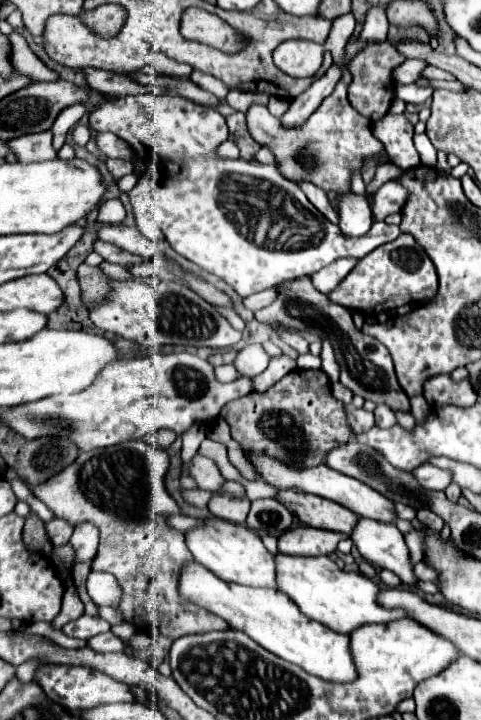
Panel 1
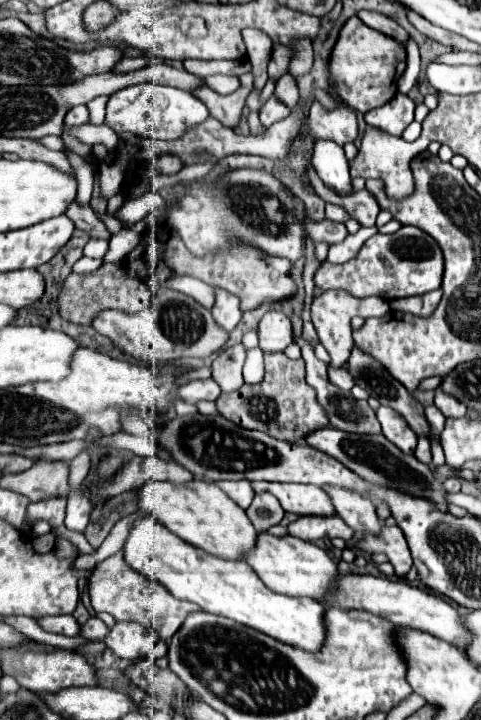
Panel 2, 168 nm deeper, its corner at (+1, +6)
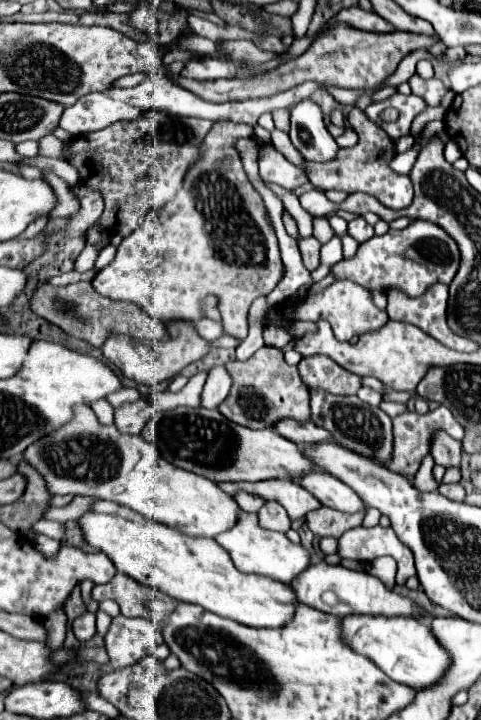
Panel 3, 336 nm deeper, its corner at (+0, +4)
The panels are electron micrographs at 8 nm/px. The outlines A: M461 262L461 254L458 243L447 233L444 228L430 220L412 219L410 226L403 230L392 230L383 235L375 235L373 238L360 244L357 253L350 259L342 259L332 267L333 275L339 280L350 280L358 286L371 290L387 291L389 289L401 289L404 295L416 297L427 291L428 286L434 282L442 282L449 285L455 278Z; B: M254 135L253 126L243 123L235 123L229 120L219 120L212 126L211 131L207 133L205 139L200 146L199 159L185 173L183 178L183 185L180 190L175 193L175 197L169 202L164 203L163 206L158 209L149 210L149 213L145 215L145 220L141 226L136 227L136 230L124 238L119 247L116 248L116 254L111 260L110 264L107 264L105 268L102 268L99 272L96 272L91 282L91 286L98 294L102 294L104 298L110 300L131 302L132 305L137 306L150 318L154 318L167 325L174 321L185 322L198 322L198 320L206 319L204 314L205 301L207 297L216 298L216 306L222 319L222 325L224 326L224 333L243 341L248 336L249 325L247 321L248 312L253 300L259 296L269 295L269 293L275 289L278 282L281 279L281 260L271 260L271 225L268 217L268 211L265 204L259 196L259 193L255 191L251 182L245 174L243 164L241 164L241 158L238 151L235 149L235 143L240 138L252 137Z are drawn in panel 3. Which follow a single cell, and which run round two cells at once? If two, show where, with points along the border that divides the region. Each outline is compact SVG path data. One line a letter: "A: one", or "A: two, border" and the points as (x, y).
A: one
B: one

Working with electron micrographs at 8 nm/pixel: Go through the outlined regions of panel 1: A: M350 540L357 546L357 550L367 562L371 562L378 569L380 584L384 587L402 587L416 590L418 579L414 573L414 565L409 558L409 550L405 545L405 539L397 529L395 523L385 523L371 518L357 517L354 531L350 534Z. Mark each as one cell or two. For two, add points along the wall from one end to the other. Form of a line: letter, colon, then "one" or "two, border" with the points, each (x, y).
A: two, border (378, 570), (384, 568), (392, 571), (403, 585)

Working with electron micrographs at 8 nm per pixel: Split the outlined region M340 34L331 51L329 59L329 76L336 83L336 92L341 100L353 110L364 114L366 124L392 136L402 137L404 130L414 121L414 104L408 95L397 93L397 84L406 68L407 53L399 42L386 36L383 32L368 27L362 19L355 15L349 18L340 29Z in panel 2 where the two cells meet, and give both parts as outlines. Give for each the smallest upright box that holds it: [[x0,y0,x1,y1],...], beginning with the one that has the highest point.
[[329,15,406,114],[364,93,415,137]]

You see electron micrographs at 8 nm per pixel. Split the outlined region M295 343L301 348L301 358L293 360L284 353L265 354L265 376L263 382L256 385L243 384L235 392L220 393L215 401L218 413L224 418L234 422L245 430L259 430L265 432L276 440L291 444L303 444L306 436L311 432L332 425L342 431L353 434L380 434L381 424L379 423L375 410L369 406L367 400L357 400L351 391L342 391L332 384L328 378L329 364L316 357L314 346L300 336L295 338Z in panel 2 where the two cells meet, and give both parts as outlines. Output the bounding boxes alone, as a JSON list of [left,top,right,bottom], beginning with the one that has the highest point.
[[295,336,381,434],[215,353,330,444]]

